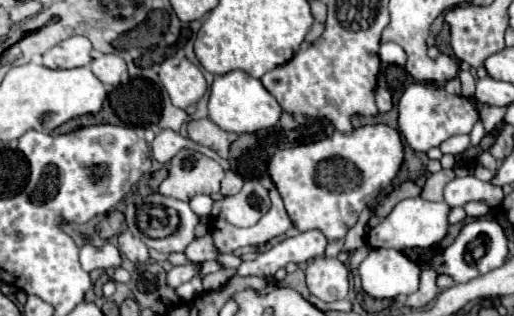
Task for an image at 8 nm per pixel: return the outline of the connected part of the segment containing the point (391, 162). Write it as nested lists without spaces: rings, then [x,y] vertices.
[[[365,125],[351,133],[335,131],[331,137],[309,144],[297,144],[279,148],[268,164],[268,173],[285,203],[293,225],[303,233],[309,229],[319,229],[329,243],[343,239],[345,233],[357,223],[359,213],[367,207],[367,199],[377,195],[381,189],[389,187],[403,163],[403,143],[401,135],[389,125]]]

